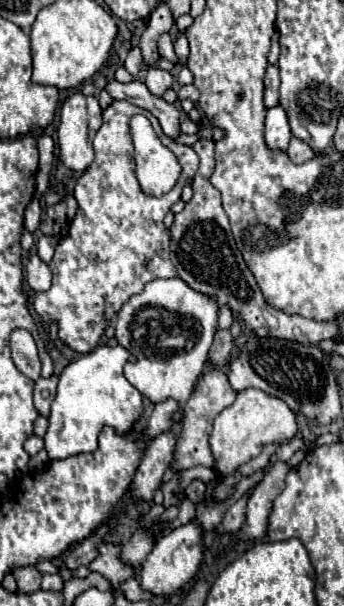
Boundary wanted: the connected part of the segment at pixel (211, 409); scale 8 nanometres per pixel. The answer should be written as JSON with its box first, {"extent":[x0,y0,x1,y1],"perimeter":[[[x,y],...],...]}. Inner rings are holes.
{"extent":[172,367,236,471],"perimeter":[[[210,367],[208,371],[202,373],[202,377],[198,379],[198,383],[196,383],[196,387],[184,407],[184,423],[182,423],[182,431],[178,437],[178,445],[176,445],[176,453],[174,453],[174,461],[172,461],[172,471],[186,471],[196,465],[204,465],[208,469],[216,467],[214,455],[210,451],[210,435],[212,435],[214,419],[218,417],[218,413],[222,409],[232,405],[234,399],[236,399],[236,391],[230,387],[228,377],[222,369]]]}

